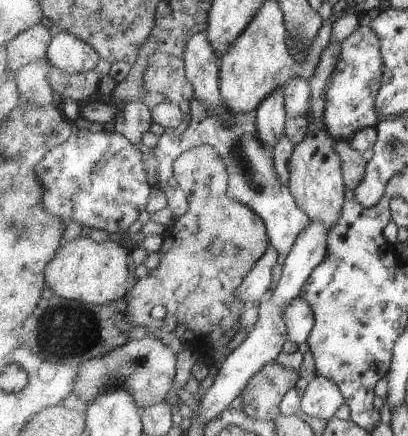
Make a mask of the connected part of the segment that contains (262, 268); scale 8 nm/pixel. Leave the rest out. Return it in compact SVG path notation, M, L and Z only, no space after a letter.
M273 247L263 254L239 288L238 296L241 303L258 303L259 299L263 299L263 295L267 293L267 289L275 286L273 267L277 265L277 259L279 259L279 253Z

